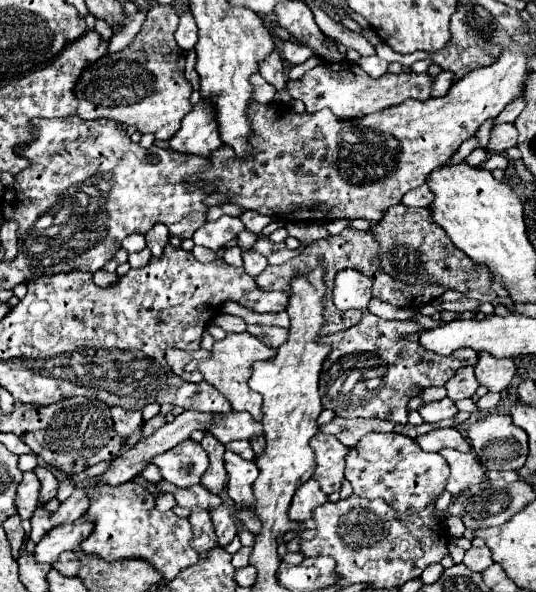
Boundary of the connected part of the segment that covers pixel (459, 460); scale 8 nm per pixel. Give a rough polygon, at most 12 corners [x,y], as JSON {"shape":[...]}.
{"shape":[[454,448],[440,454],[452,474],[446,490],[458,496],[468,486],[486,480],[486,472],[474,454]]}

